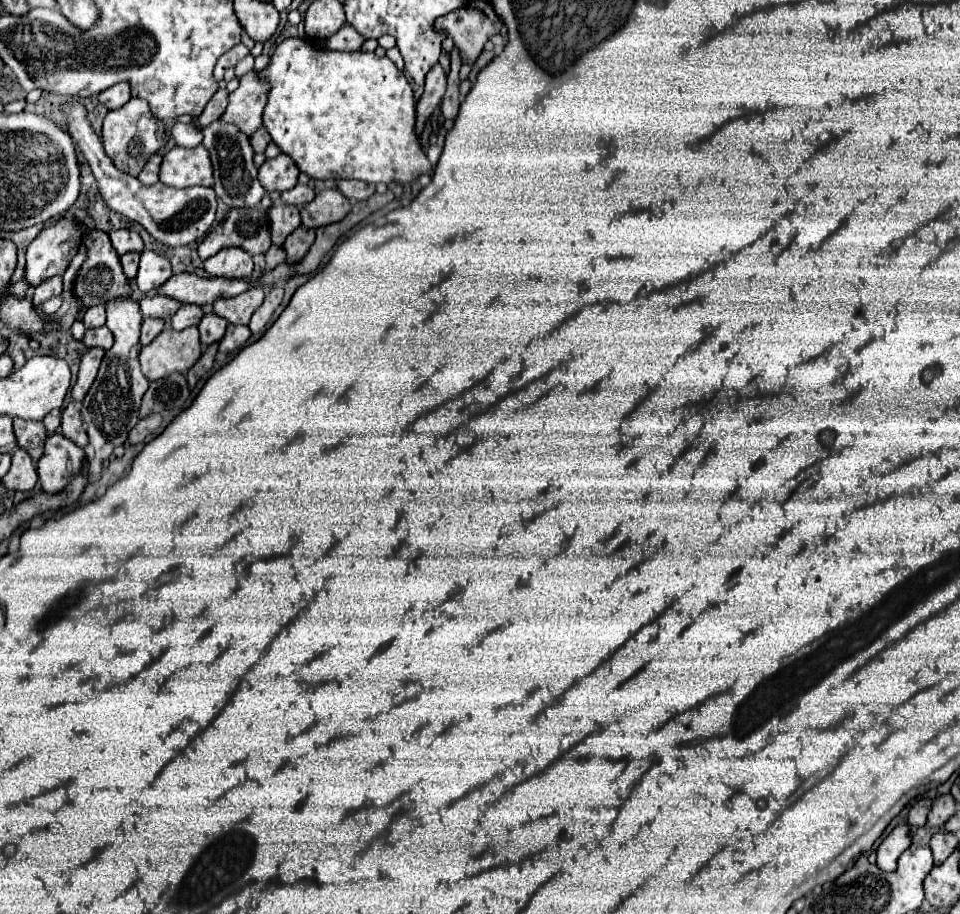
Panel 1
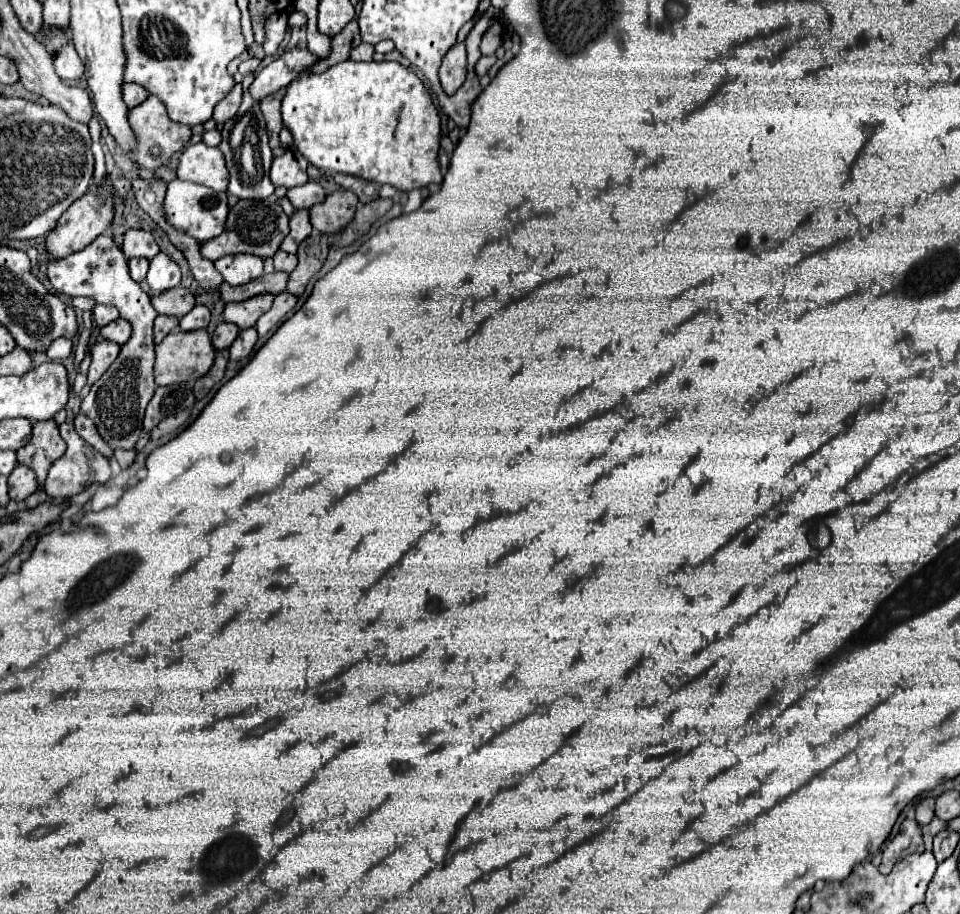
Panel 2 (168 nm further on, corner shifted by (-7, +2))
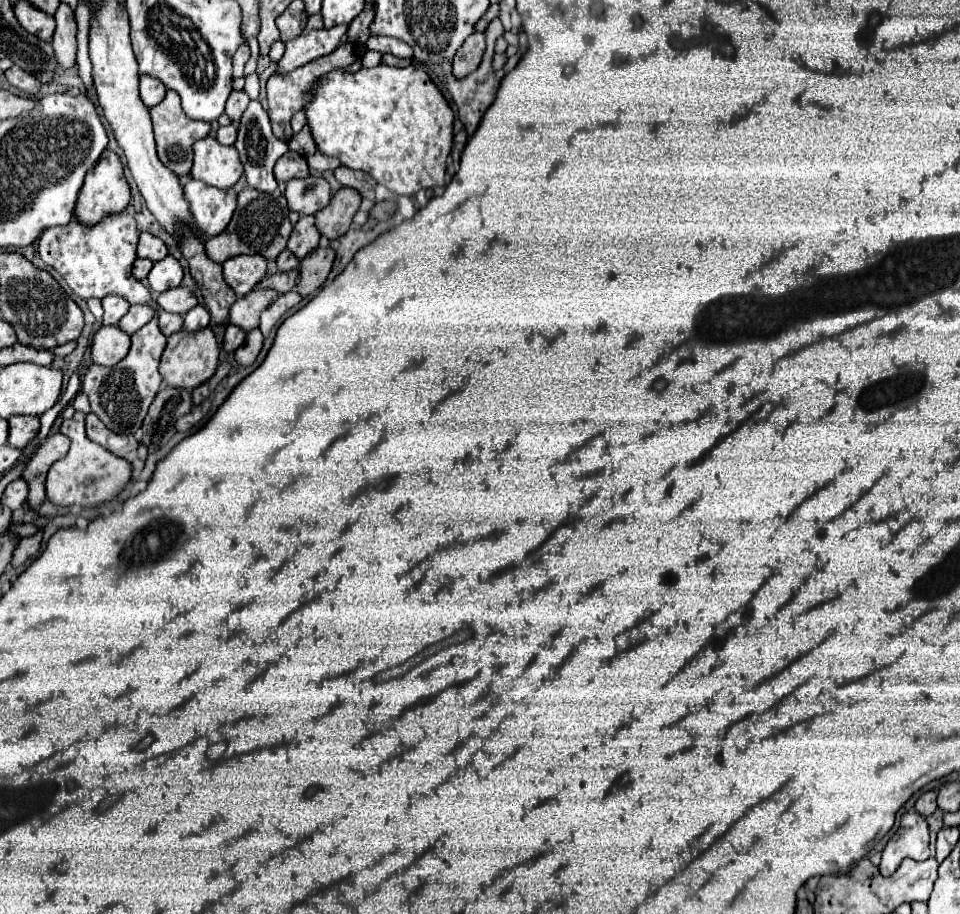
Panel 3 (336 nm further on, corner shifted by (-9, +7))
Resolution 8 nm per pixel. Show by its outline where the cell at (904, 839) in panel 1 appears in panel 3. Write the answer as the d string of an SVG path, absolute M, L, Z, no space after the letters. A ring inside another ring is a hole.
M914 811L904 813L898 831L904 833L900 833L898 839L888 841L882 851L882 863L880 863L882 875L892 875L904 857L912 857L916 861L930 857L929 828L922 815Z

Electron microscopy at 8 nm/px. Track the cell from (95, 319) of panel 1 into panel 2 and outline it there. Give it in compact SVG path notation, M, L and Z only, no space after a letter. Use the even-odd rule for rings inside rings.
M96 304L94 310L92 310L92 316L96 320L96 324L102 328L110 322L114 322L116 318L120 318L120 312L116 306L106 306L106 304Z

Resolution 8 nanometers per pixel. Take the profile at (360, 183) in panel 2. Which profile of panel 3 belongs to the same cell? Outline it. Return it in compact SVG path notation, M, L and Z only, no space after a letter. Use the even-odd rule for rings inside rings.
M340 165L340 167L334 171L334 175L336 175L336 179L338 179L344 187L356 189L358 193L362 193L364 199L374 199L374 181L372 181L372 177L370 177L368 173L354 171L354 169L350 169L350 167ZM364 181L368 181L372 187L366 189L366 187L364 187Z

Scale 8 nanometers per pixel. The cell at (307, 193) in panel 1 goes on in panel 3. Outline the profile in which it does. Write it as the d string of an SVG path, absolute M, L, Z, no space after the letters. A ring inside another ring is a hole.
M308 175L304 179L288 181L284 195L292 211L298 211L300 215L314 215L316 211L328 205L332 193L326 179Z

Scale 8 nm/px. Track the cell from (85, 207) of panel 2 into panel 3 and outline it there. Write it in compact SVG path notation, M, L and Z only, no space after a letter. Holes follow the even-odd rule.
M104 151L100 161L88 171L88 177L80 189L80 195L78 195L78 201L76 201L76 207L74 207L74 217L78 219L80 225L86 225L86 227L92 227L96 223L100 223L104 217L110 217L110 215L116 215L116 213L122 213L126 209L130 201L130 187L128 187L128 181L124 177L124 171L122 171L122 163L118 159L116 153L112 151Z

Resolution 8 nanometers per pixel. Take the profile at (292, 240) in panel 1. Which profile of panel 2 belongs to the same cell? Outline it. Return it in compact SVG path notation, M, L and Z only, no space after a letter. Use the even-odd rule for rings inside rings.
M314 230L312 236L306 238L298 248L298 266L290 274L288 292L302 296L310 278L322 268L326 256L328 256L328 236Z

